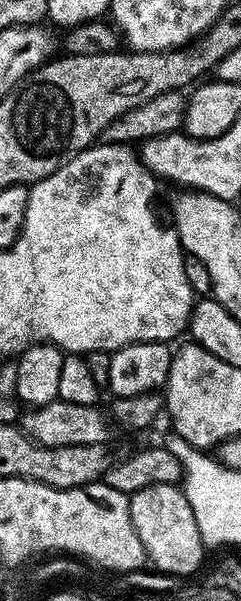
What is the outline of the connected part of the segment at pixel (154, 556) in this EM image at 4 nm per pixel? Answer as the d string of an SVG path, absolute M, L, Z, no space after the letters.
M174 484L146 486L146 490L131 493L128 505L147 563L153 564L151 567L157 573L185 578L199 570L206 545L198 530L198 522L194 522L194 510L190 510L183 487Z

